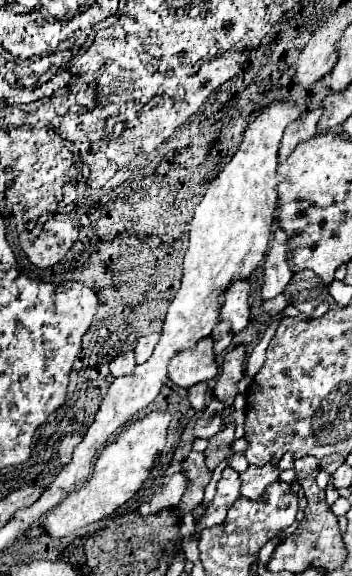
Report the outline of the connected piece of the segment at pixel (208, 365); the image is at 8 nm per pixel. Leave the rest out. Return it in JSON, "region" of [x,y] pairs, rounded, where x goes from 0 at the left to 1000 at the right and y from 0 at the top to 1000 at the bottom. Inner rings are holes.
{"region":[[[580,587],[551,608],[523,608],[500,615],[500,622],[489,622],[477,635],[477,656],[517,674],[540,674],[563,663],[591,663],[614,649],[619,632],[602,587]]]}

